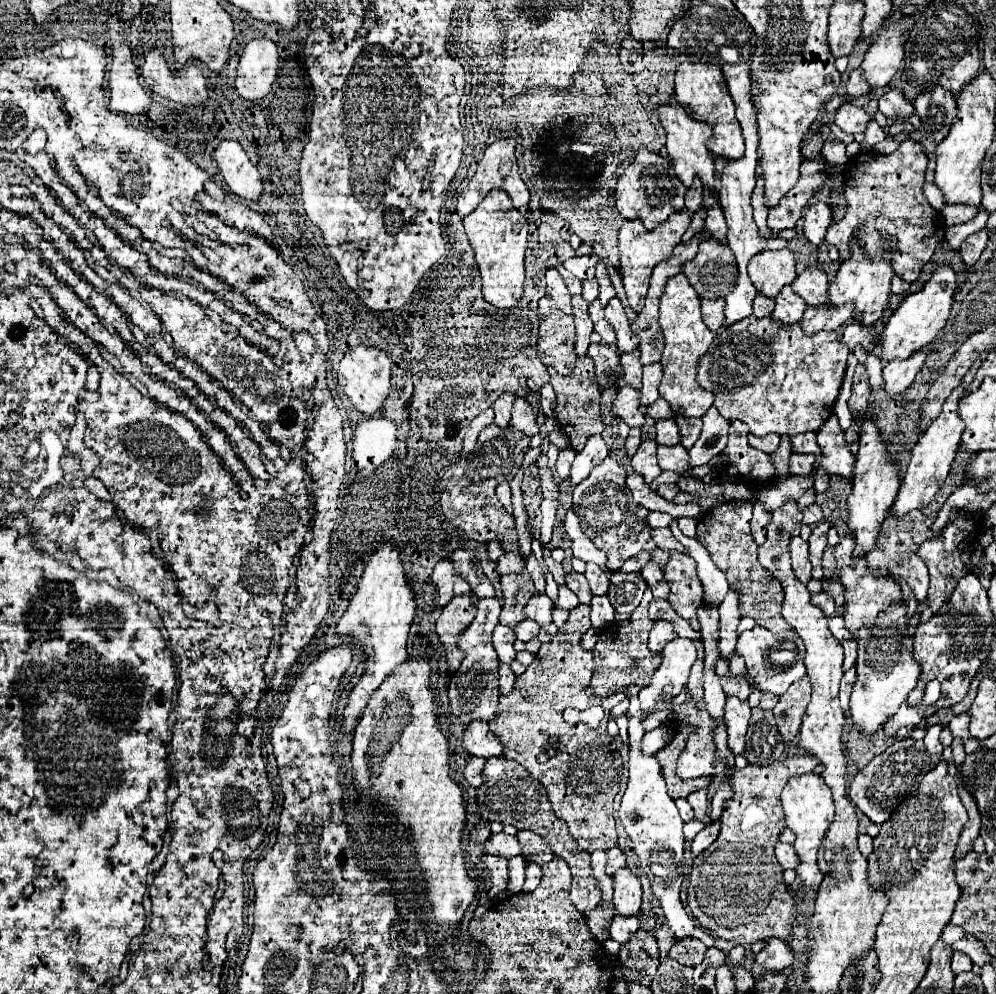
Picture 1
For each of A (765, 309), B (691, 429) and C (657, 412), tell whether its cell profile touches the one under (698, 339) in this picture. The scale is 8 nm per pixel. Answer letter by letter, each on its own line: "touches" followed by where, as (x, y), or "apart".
A: apart
B: touches (688, 418)
C: touches (668, 403)

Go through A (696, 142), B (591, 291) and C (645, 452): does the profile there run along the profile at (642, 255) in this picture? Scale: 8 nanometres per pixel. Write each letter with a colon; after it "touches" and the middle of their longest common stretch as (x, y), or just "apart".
A: apart
B: apart
C: apart

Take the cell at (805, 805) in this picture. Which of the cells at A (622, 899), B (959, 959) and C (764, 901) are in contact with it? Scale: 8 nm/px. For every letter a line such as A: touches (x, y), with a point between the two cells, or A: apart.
A: apart
B: apart
C: touches (781, 793)

